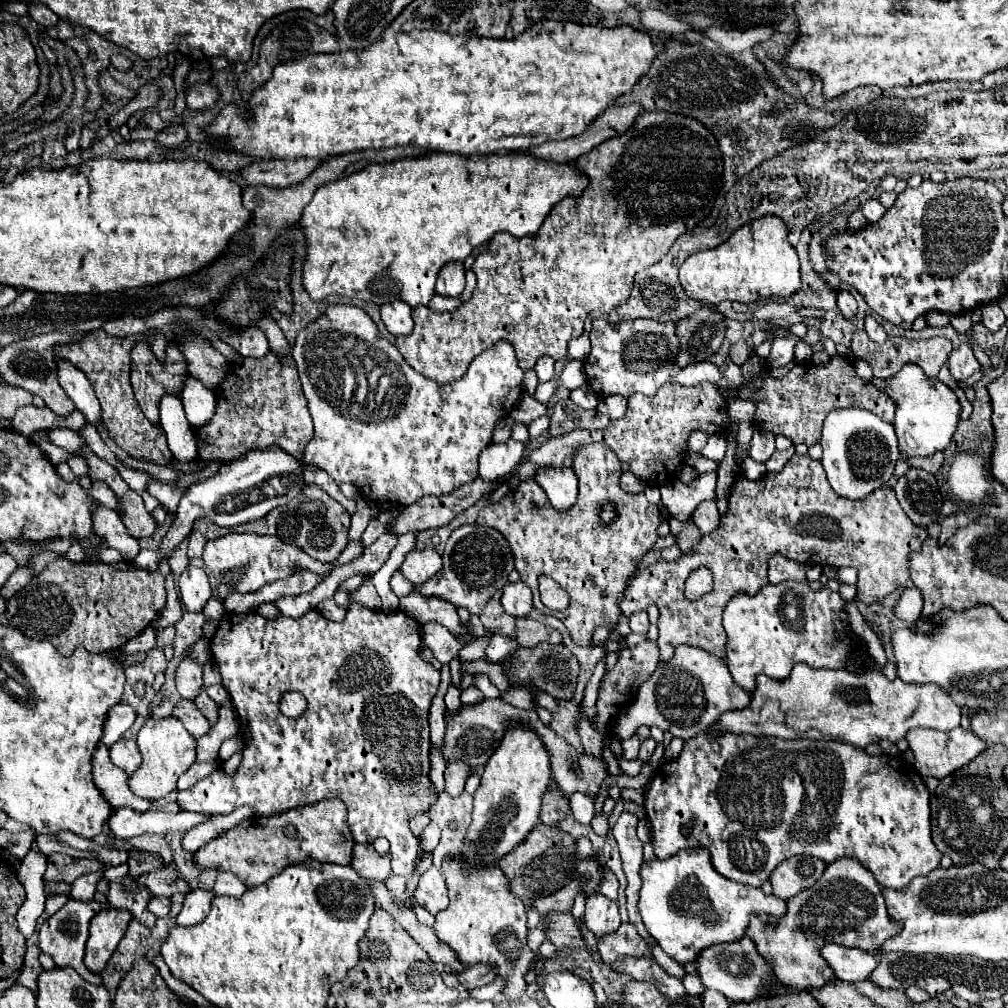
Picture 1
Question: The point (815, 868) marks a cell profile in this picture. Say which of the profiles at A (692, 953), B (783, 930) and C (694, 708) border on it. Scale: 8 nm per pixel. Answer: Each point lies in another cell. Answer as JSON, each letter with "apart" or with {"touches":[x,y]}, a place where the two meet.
{"A":{"touches":[778,897]},"B":{"touches":[809,887]},"C":"apart"}

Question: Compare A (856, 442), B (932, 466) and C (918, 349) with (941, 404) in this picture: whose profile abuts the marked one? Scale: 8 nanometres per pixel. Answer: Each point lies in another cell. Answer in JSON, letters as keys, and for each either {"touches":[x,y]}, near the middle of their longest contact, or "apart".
{"A":{"touches":[899,449]},"B":{"touches":[923,457]},"C":{"touches":[902,368]}}

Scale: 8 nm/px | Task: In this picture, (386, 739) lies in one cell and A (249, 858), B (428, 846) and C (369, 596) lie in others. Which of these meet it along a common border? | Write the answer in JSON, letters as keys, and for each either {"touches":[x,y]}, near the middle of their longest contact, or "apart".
{"A":{"touches":[315,803]},"B":{"touches":[416,852]},"C":{"touches":[364,606]}}

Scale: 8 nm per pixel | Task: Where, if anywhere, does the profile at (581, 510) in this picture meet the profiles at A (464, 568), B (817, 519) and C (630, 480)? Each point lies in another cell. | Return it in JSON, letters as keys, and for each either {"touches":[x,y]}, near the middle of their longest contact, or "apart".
{"A":{"touches":[503,536]},"B":{"touches":[624,592]},"C":{"touches":[626,491]}}

